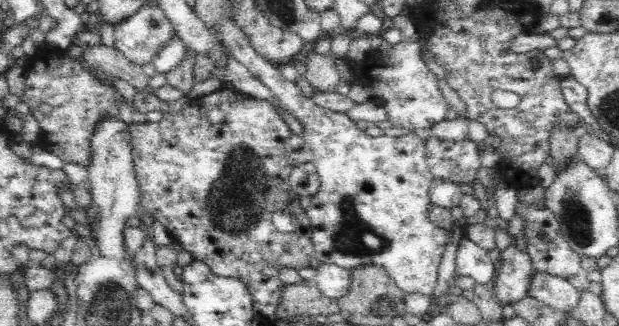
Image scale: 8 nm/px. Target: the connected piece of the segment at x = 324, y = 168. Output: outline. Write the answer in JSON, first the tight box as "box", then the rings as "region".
{"box":[216,17,453,299],"region":[[[227,17],[222,18],[216,25],[216,33],[222,36],[223,45],[230,51],[250,73],[266,87],[280,101],[287,112],[296,117],[304,127],[302,133],[309,151],[313,153],[313,163],[320,178],[320,187],[313,195],[311,204],[303,212],[308,214],[312,224],[312,245],[314,254],[321,264],[332,263],[344,269],[353,270],[362,265],[382,267],[390,278],[394,278],[396,285],[406,294],[423,293],[433,299],[432,291],[436,289],[438,268],[444,255],[446,245],[450,243],[453,230],[438,227],[428,217],[430,207],[429,191],[435,177],[429,170],[426,161],[425,139],[415,134],[402,136],[387,136],[382,134],[372,137],[365,131],[356,128],[356,122],[348,115],[324,109],[317,105],[312,98],[302,94],[296,82],[286,80],[277,66],[264,60],[254,50],[248,35]]]}

